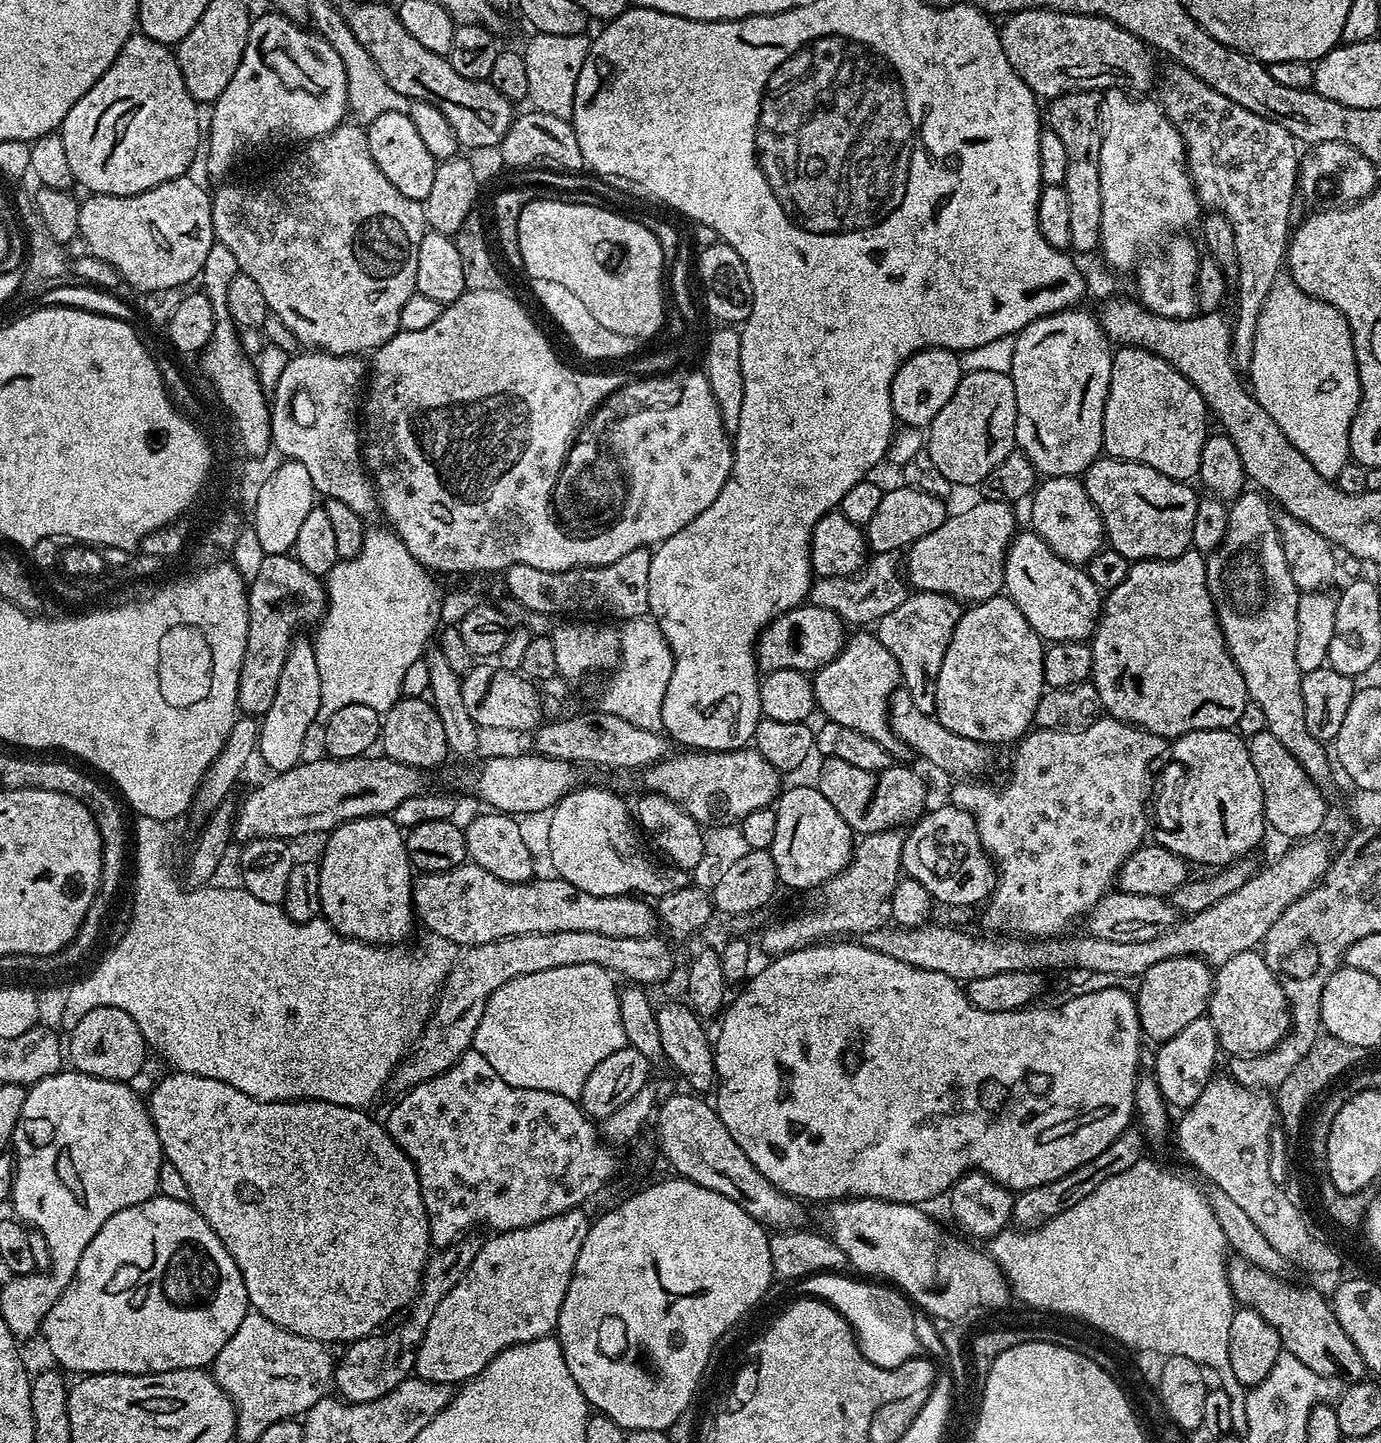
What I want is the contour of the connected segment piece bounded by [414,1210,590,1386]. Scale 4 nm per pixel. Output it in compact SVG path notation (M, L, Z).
M573 1210L525 1228L489 1235L492 1237L477 1247L474 1262L470 1262L458 1286L438 1302L438 1310L434 1310L434 1318L430 1318L430 1326L426 1326L426 1334L416 1351L415 1375L430 1382L460 1386L473 1380L502 1350L555 1333L562 1302L589 1227L590 1219L584 1210Z

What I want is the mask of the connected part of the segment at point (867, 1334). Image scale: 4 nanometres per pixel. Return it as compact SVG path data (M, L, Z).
M844 1274L809 1276L814 1288L809 1289L806 1296L823 1300L834 1310L838 1310L842 1318L846 1318L846 1322L852 1327L852 1333L856 1335L856 1345L860 1347L864 1357L874 1362L874 1366L897 1368L907 1360L917 1359L922 1352L916 1333L917 1313L908 1297L895 1287L885 1286L880 1282L869 1282L864 1278L851 1280L848 1276L840 1275Z

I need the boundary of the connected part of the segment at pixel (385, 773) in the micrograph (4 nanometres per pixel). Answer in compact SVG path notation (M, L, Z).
M365 754L349 760L312 760L301 762L285 772L275 773L261 788L256 788L238 804L234 836L237 841L260 840L263 836L271 836L273 840L291 841L292 836L308 836L311 832L327 834L340 824L357 820L363 816L382 816L391 814L398 802L406 802L406 798L414 798L425 791L425 773L418 768L411 768L402 762L394 762L383 754Z

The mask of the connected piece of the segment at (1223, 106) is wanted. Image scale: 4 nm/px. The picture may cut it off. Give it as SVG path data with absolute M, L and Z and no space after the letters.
M1172 66L1164 76L1164 93L1158 96L1165 114L1174 122L1182 134L1184 148L1188 151L1188 172L1192 175L1192 184L1200 195L1201 205L1208 212L1221 212L1234 226L1234 246L1236 247L1237 269L1234 277L1234 296L1236 292L1236 318L1232 320L1233 363L1239 369L1251 367L1254 338L1257 334L1257 320L1270 290L1281 279L1282 269L1288 255L1292 199L1298 196L1298 141L1289 130L1278 122L1259 117L1246 110L1238 102L1226 98L1218 90L1212 89L1205 81L1199 80L1190 70L1181 66Z

